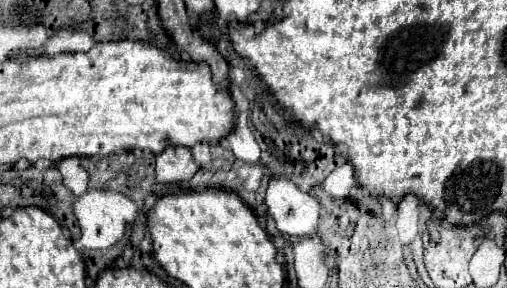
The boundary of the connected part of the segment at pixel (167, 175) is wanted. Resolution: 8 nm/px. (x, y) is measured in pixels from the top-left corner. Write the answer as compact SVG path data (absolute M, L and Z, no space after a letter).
M166 146L164 152L156 156L156 180L160 184L174 184L180 180L190 180L198 166L192 158L190 148Z

